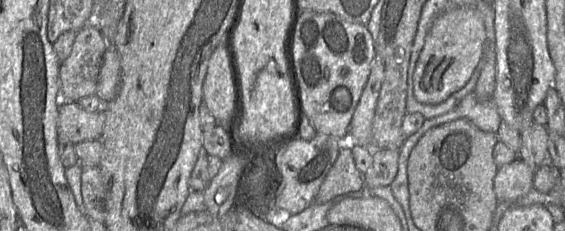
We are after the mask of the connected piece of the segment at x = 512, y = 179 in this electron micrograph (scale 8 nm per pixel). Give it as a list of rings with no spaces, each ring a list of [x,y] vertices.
[[[520,157],[498,169],[494,178],[494,192],[498,202],[514,201],[534,188],[533,170]]]

